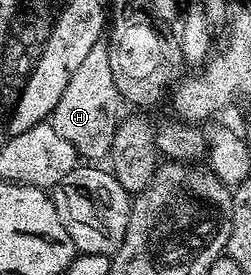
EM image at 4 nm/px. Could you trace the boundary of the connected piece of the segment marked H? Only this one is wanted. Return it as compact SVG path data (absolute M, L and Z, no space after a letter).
M98 44L89 48L89 56L69 76L69 84L65 84L65 92L61 92L61 100L53 108L50 116L51 127L57 136L73 144L75 151L87 160L106 159L111 153L113 136L121 121L119 114L121 95L117 92L117 84L113 84L113 68L109 68L109 52L106 45Z

